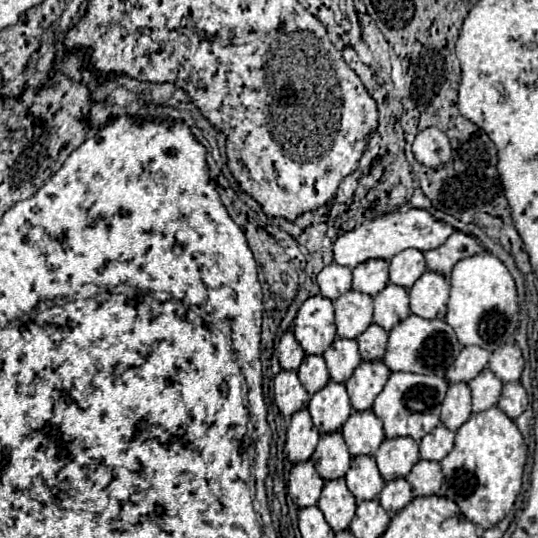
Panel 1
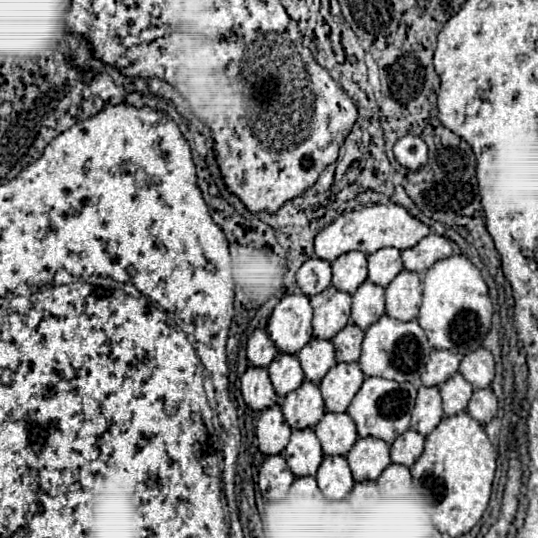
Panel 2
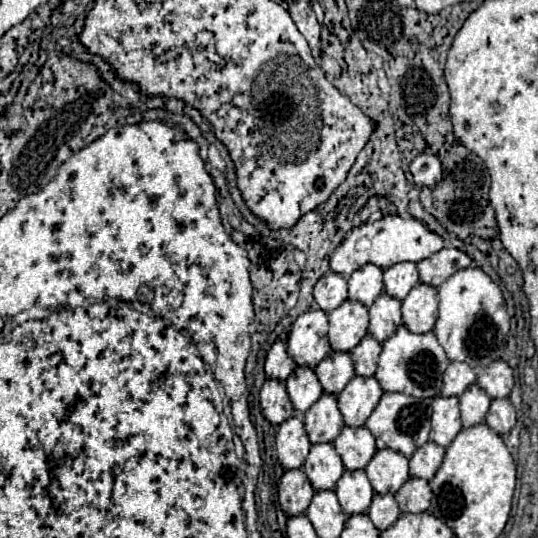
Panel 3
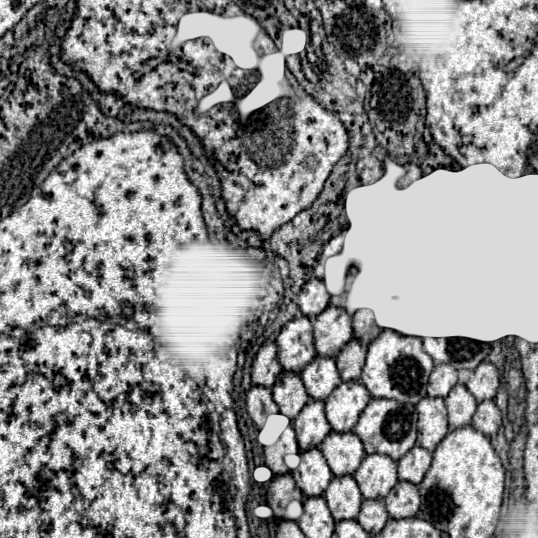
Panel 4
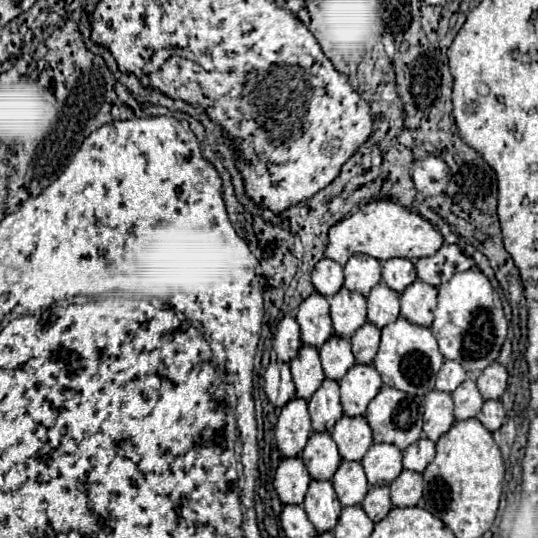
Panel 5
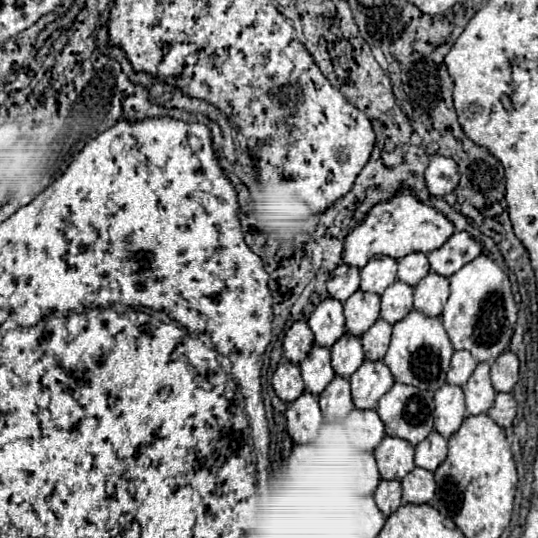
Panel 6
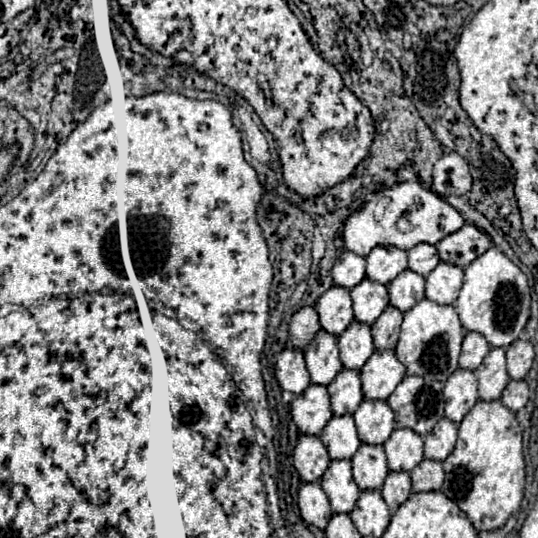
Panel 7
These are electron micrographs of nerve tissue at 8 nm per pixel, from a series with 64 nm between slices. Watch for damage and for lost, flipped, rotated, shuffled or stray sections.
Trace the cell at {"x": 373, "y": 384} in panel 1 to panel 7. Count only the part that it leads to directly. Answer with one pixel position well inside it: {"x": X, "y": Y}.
{"x": 381, "y": 374}

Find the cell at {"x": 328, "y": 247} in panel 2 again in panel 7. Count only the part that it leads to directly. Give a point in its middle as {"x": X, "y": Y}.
{"x": 408, "y": 214}

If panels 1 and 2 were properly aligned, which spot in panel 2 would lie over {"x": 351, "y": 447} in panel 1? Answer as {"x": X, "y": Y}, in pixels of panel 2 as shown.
{"x": 323, "y": 451}

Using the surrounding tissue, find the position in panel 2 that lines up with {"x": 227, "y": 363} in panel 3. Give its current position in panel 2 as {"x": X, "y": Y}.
{"x": 210, "y": 342}

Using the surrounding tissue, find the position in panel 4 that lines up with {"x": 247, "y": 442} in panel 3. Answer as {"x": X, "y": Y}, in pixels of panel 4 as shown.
{"x": 235, "y": 456}

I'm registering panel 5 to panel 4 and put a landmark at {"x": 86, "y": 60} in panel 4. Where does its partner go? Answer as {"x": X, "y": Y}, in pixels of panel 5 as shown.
{"x": 105, "y": 43}

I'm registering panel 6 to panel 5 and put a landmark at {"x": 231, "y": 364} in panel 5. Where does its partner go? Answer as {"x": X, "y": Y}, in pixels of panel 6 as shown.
{"x": 238, "y": 371}

